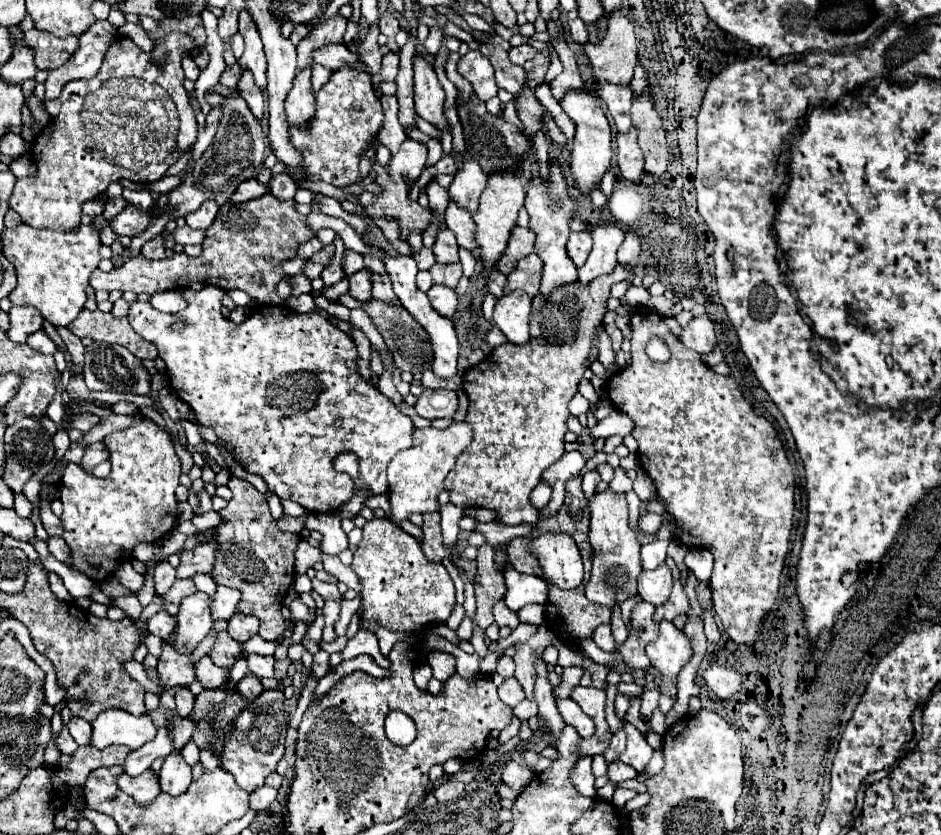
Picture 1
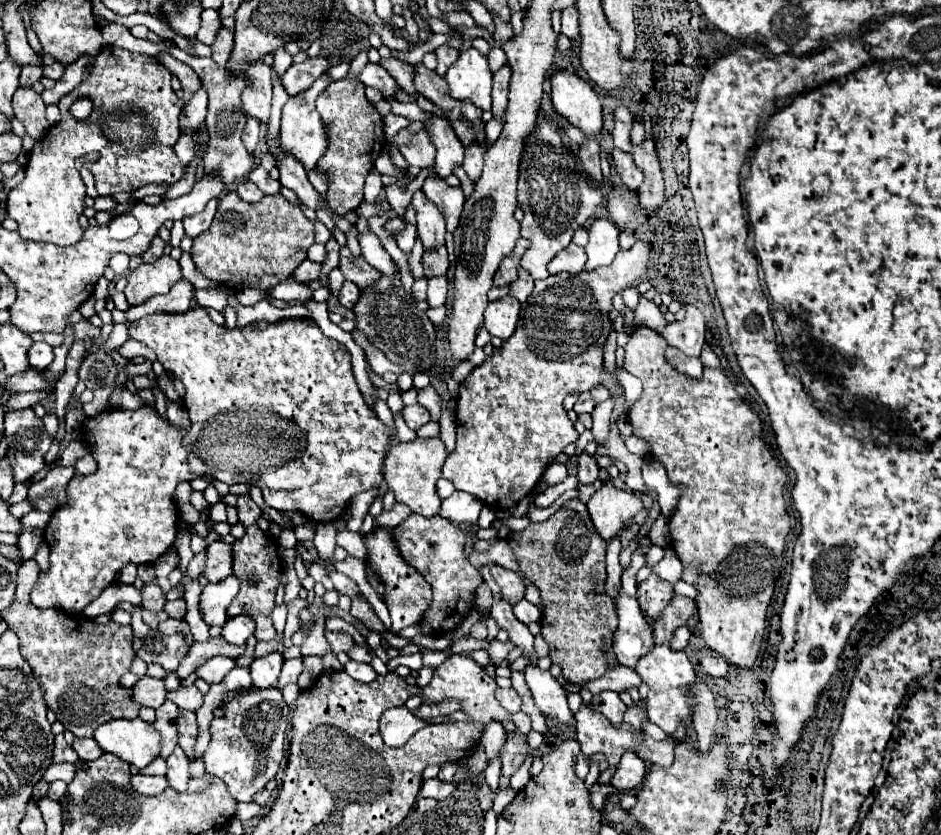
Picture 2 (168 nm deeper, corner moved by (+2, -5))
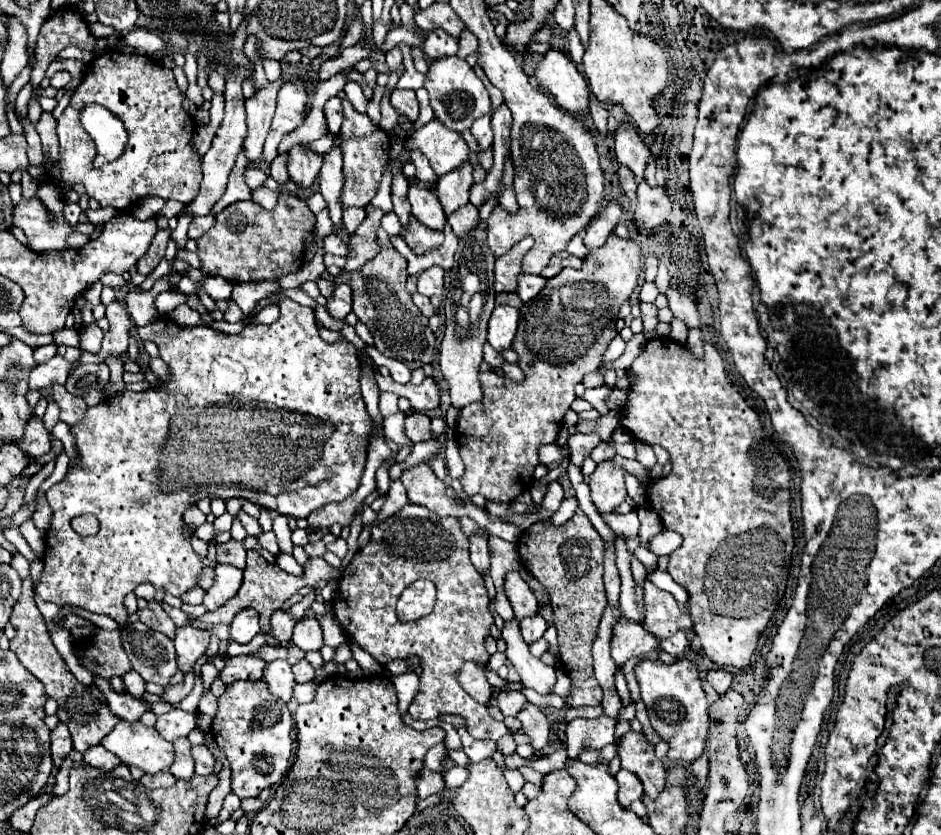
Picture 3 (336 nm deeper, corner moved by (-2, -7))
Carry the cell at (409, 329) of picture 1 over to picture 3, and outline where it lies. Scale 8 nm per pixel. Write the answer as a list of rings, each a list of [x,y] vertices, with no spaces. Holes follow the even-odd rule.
[[[378,227],[378,245],[380,253],[368,261],[362,271],[348,273],[344,271],[338,281],[348,283],[352,287],[354,305],[352,311],[356,317],[370,329],[374,337],[374,347],[390,359],[398,359],[408,369],[418,369],[432,363],[436,353],[436,337],[428,327],[428,317],[422,315],[420,309],[412,303],[410,293],[406,291],[406,259],[392,247],[390,237],[382,227]]]

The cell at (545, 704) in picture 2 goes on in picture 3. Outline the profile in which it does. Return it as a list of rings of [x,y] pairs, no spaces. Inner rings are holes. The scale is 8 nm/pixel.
[[[518,619],[506,621],[502,629],[502,637],[508,645],[506,655],[512,661],[514,669],[520,673],[520,683],[538,691],[540,695],[550,695],[556,685],[556,671],[554,667],[548,667],[540,659],[530,655],[528,645],[520,635]]]

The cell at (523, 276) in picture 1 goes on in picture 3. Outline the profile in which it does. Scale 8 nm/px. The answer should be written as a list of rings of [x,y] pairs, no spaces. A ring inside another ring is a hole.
[[[522,273],[522,275],[520,275],[520,279],[518,279],[518,289],[516,289],[516,293],[518,293],[518,297],[526,303],[526,301],[534,299],[534,297],[542,291],[544,283],[546,283],[546,279],[544,279],[544,277],[540,277],[540,275],[536,277],[536,275]]]

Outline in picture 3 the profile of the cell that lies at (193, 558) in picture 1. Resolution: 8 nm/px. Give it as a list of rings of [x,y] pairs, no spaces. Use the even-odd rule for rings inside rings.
[[[228,541],[228,543],[218,543],[216,545],[218,551],[218,563],[226,563],[226,565],[234,565],[238,569],[246,567],[246,549],[240,541]]]

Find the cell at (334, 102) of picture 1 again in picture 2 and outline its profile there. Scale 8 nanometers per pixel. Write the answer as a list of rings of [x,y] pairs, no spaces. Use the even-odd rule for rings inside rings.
[[[342,79],[334,81],[326,87],[322,93],[322,99],[316,103],[318,111],[322,113],[322,121],[330,131],[328,149],[324,157],[318,161],[318,167],[322,173],[328,175],[328,193],[326,199],[330,207],[344,215],[348,211],[354,211],[364,201],[364,177],[374,167],[378,155],[384,149],[384,123],[382,115],[376,111],[376,107],[366,99],[364,85],[358,79]]]

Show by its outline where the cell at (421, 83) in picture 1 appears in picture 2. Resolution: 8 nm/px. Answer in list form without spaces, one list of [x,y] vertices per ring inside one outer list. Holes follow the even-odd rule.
[[[434,115],[432,119],[428,119],[424,123],[424,127],[428,127],[430,137],[438,149],[436,155],[436,165],[434,171],[438,177],[446,179],[454,173],[454,169],[458,165],[462,165],[464,161],[464,145],[460,145],[460,139],[456,137],[452,125],[448,125],[448,119]]]

